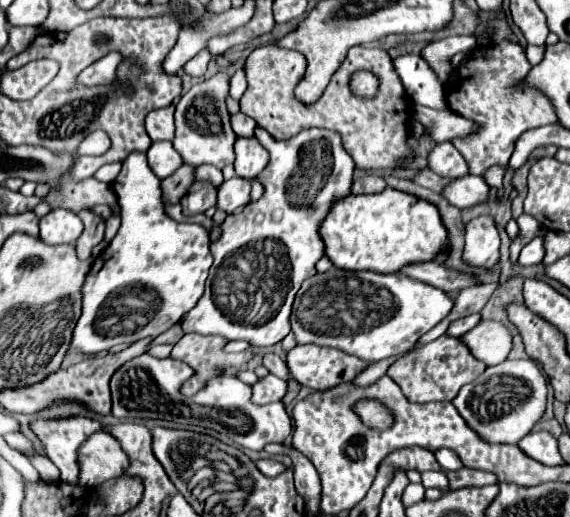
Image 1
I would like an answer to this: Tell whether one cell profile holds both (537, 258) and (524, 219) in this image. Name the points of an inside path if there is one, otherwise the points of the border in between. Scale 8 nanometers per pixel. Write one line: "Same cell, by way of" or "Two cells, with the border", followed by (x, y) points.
Two cells, with the border (517, 265), (522, 248), (524, 248), (524, 246), (526, 246), (528, 242), (531, 242), (534, 238), (536, 238), (536, 236), (545, 237)

